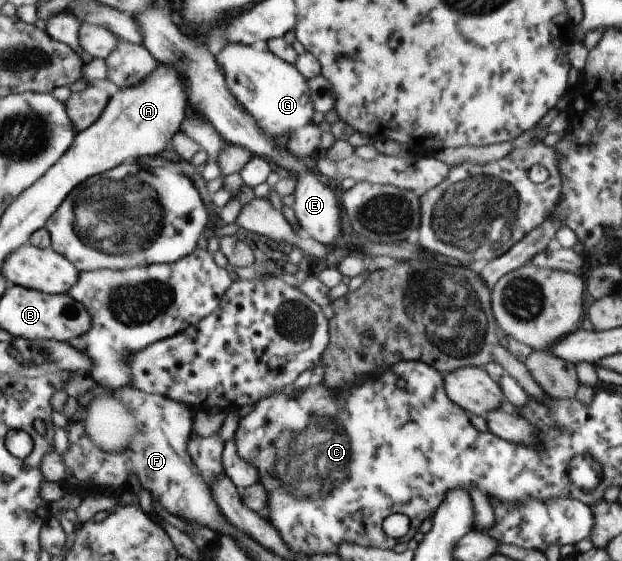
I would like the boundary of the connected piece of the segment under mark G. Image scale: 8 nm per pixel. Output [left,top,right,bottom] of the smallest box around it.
[213,44,314,138]

